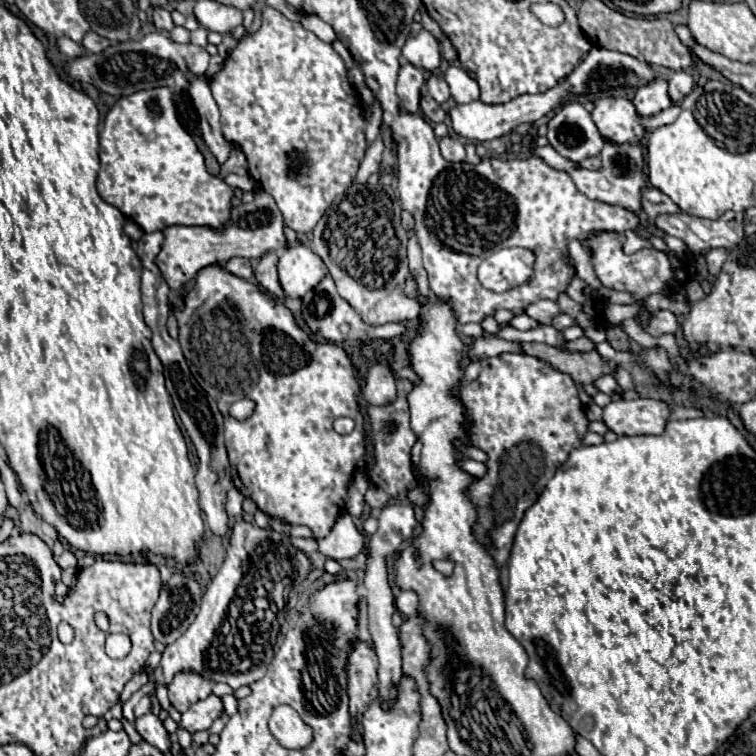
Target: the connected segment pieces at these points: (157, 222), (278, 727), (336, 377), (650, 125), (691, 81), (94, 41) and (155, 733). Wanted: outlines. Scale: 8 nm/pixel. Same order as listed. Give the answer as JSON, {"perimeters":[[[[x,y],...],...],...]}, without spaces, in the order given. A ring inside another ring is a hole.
{"perimeters":[[[[167,87],[121,97],[107,113],[103,131],[99,133],[99,143],[99,195],[109,205],[117,207],[127,219],[133,219],[143,231],[161,231],[163,225],[211,225],[219,229],[227,225],[233,189],[225,181],[207,173],[203,155],[199,153],[193,137],[177,121],[173,97]]],[[[289,705],[273,709],[269,731],[285,749],[305,749],[313,741],[313,729]]],[[[211,265],[199,271],[195,289],[185,297],[185,309],[177,313],[177,319],[179,343],[191,367],[191,373],[197,383],[213,399],[217,399],[217,407],[225,415],[223,435],[233,471],[231,475],[233,481],[239,481],[239,491],[245,497],[253,499],[263,513],[279,517],[289,525],[311,527],[315,539],[329,535],[335,519],[343,513],[343,499],[347,485],[355,473],[355,463],[365,455],[363,415],[357,403],[359,383],[355,379],[347,353],[333,343],[311,341],[293,323],[293,315],[283,303],[277,303],[271,295],[259,291],[257,285],[227,273],[219,265]],[[243,397],[253,399],[257,403],[257,409],[247,421],[237,421],[229,415],[229,407]],[[337,417],[355,419],[355,431],[349,435],[337,435],[333,431],[333,421]]],[[[673,104],[667,110],[649,117],[649,119],[645,121],[645,130],[649,132],[663,125],[672,123],[679,116],[680,112],[681,108],[678,105]]],[[[675,71],[669,79],[669,97],[673,103],[681,103],[685,95],[695,87],[695,77],[689,71]]],[[[89,31],[85,37],[83,37],[83,47],[89,51],[89,53],[101,53],[101,51],[105,51],[111,43],[109,43],[109,39],[105,39],[105,37],[101,37],[101,35],[97,35],[97,33],[93,33],[93,31]]],[[[147,713],[147,715],[143,715],[141,719],[135,719],[135,729],[137,729],[137,733],[139,733],[147,743],[151,743],[153,747],[163,749],[163,753],[169,751],[169,747],[171,747],[169,733],[165,731],[163,723],[161,723],[153,713]]]]}

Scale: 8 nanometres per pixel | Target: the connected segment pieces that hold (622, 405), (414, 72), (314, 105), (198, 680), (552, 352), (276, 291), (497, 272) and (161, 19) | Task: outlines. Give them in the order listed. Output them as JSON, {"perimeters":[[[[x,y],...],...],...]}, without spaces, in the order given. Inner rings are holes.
{"perimeters":[[[[653,399],[611,401],[603,409],[603,423],[621,435],[659,435],[665,429],[669,407]]],[[[403,63],[397,79],[397,95],[401,99],[401,111],[417,111],[419,115],[419,95],[425,85],[425,75],[411,63]]],[[[265,7],[259,31],[237,43],[209,85],[221,111],[225,139],[237,143],[245,157],[255,161],[259,183],[273,195],[285,225],[297,233],[313,231],[333,199],[353,185],[367,149],[361,99],[347,79],[341,55],[315,33],[303,29],[301,23],[289,21],[273,7]]],[[[179,671],[175,679],[169,683],[169,701],[179,713],[183,713],[195,701],[207,699],[211,693],[213,683],[193,671]]],[[[521,343],[521,351],[549,363],[561,373],[571,375],[571,379],[579,385],[593,383],[597,377],[615,371],[615,367],[611,367],[597,351],[571,353],[567,349],[551,347],[547,343]]],[[[267,253],[261,257],[259,265],[255,267],[255,279],[273,297],[277,297],[277,299],[285,297],[283,287],[281,287],[279,277],[277,277],[277,255],[275,253]]],[[[507,247],[479,265],[479,283],[495,293],[505,293],[533,279],[535,253],[523,247]]],[[[153,7],[153,23],[157,29],[163,29],[163,31],[173,29],[173,19],[171,19],[169,11],[165,11],[163,7]]]]}

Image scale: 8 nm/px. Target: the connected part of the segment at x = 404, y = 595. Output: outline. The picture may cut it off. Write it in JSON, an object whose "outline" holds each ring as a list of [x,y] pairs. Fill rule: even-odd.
{"outline":[[[401,589],[399,595],[395,597],[395,605],[397,605],[399,613],[405,617],[415,617],[419,613],[419,599],[417,599],[415,591]]]}

